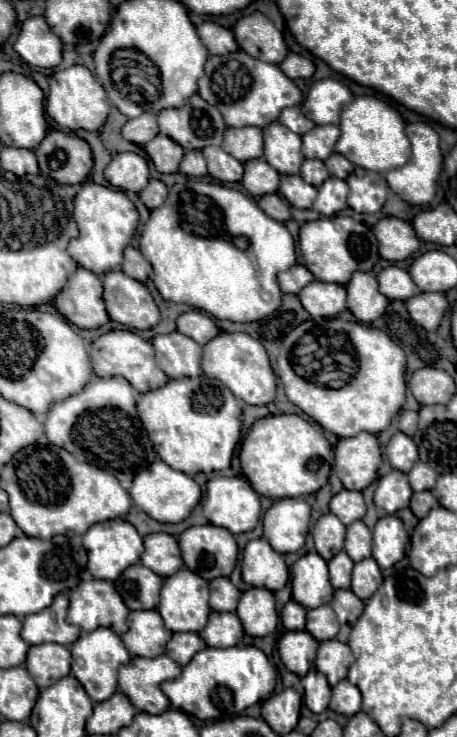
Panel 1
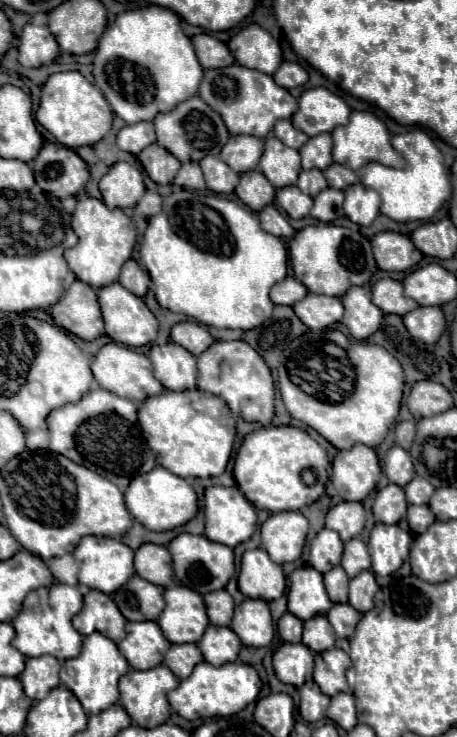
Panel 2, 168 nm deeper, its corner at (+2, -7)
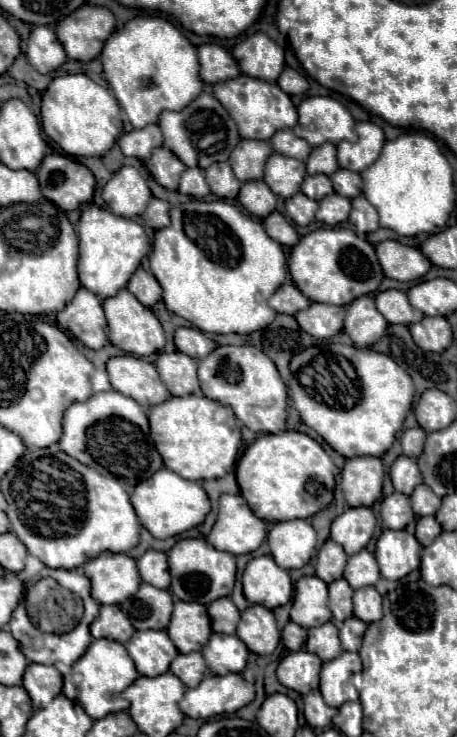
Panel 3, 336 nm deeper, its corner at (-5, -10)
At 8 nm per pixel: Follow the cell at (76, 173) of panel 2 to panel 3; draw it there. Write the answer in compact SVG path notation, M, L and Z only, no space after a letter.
M49 153L37 167L35 175L43 195L61 211L73 211L79 205L93 201L93 173L67 155Z

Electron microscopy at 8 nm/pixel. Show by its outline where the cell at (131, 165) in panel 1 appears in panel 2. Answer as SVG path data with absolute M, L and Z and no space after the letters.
M116 162L110 166L108 174L100 180L102 200L108 208L128 208L136 206L144 194L144 180L140 170L128 162Z

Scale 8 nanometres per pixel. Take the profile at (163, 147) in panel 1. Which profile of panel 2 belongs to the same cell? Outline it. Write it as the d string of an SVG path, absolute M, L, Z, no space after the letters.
M150 144L144 148L144 152L138 154L138 160L156 184L172 184L176 172L180 170L180 160L176 160L160 144Z

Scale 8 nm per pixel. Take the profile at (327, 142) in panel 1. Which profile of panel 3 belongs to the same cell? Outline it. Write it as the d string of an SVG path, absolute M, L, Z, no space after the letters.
M333 143L319 145L319 147L315 147L311 151L311 155L307 159L307 175L317 175L317 173L331 175L337 169L339 169L339 165L337 165L337 151L335 151Z

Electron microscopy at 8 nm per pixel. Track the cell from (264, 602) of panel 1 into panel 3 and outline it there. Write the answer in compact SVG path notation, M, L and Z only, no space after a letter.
M251 605L245 613L241 613L237 635L243 639L249 651L257 655L271 655L279 643L275 615L267 607Z

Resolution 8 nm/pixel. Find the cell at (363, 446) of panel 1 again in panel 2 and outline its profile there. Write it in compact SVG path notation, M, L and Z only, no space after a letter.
M364 444L340 450L332 462L332 484L342 500L364 500L376 488L380 474L374 448Z

